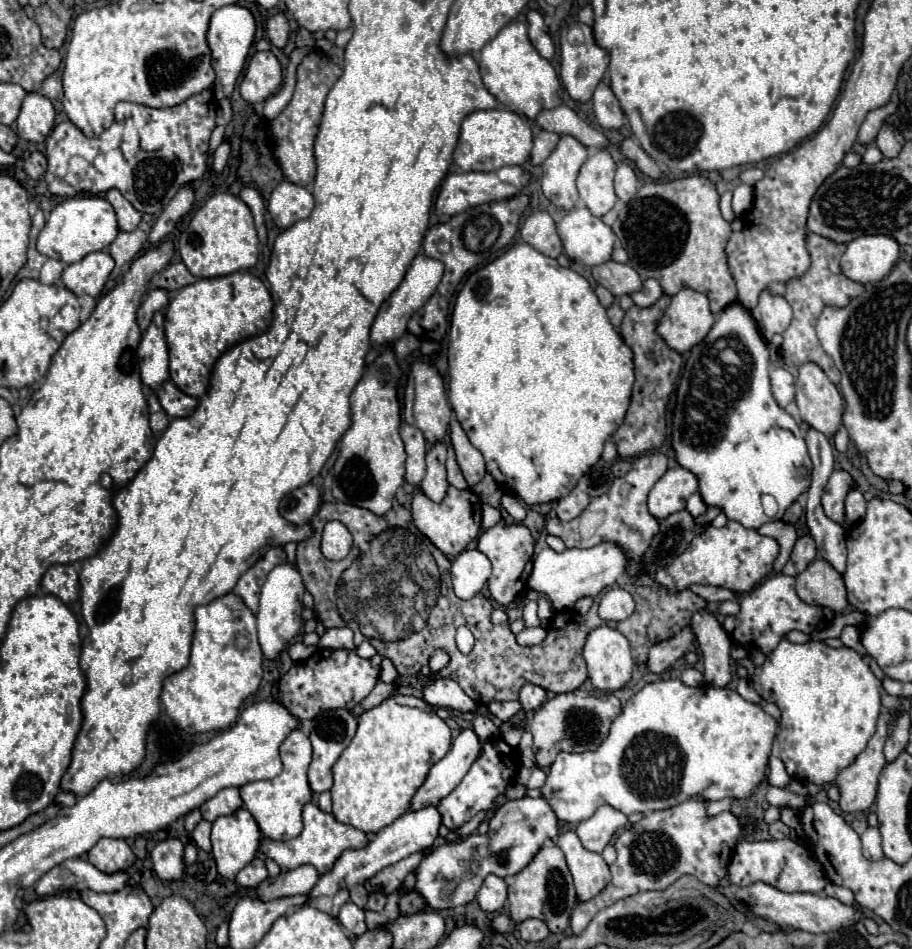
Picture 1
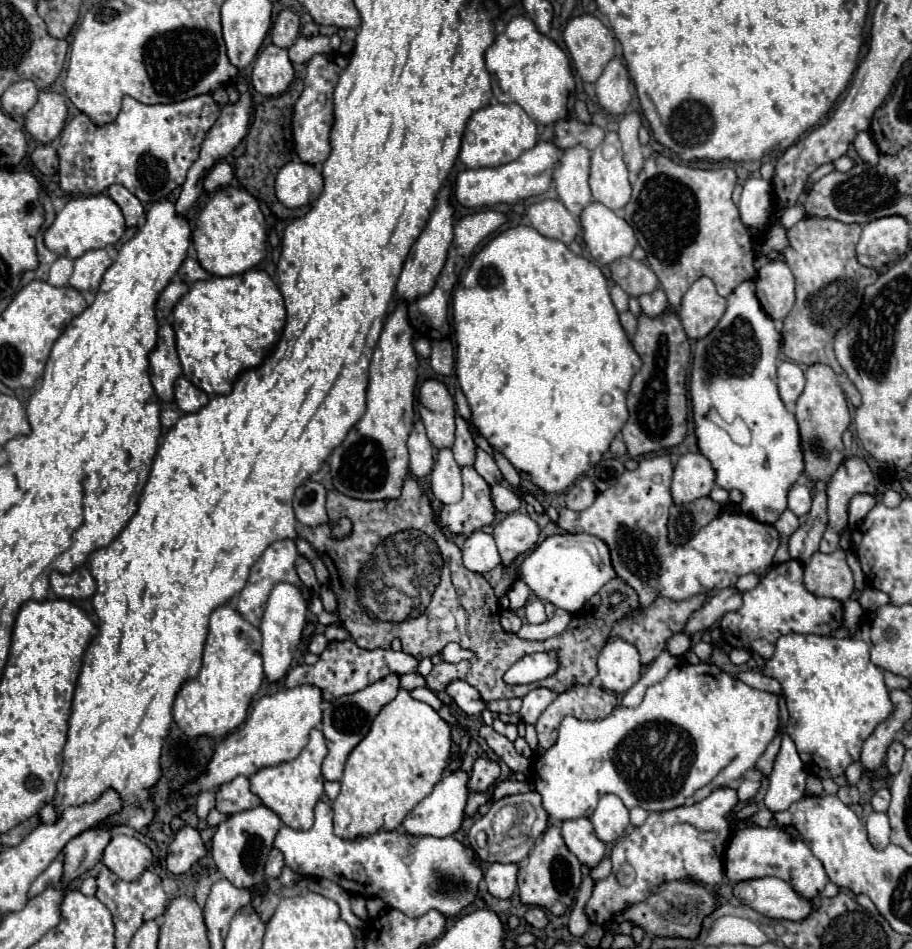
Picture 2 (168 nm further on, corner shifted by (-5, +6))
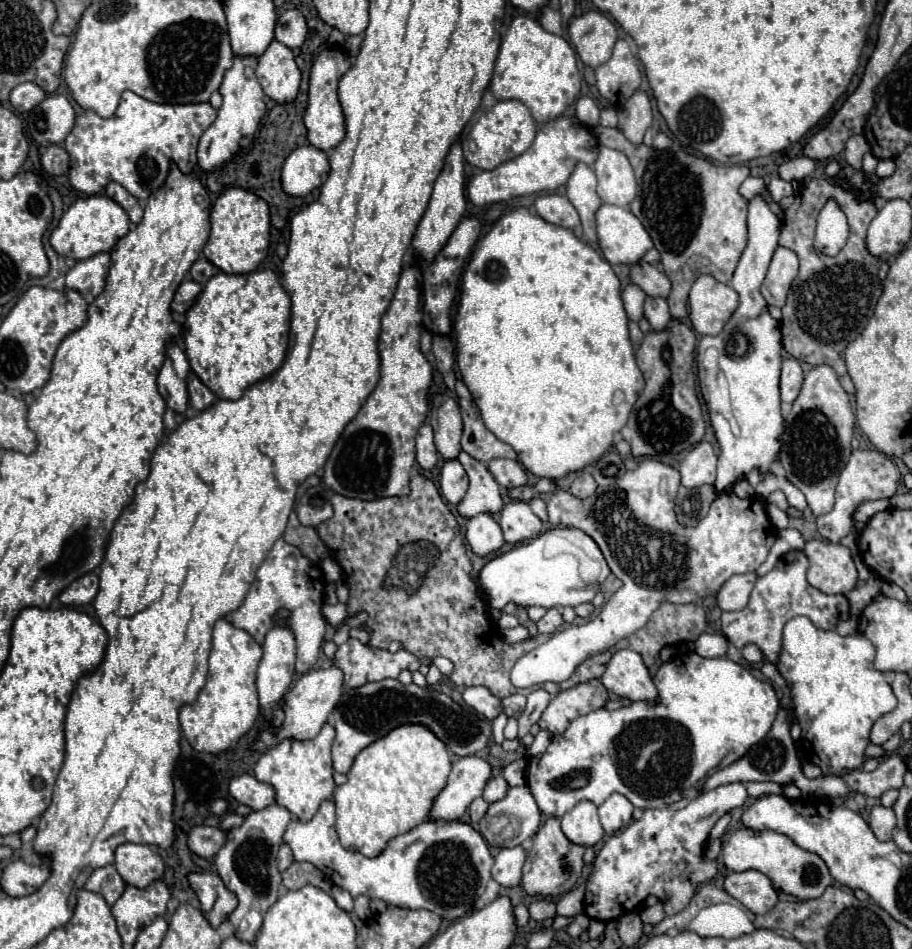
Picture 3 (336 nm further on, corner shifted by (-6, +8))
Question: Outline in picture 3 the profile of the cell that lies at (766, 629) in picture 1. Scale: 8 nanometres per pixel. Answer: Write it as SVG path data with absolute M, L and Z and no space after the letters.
M794 550L782 556L766 576L758 578L744 610L722 612L722 634L728 638L728 642L734 644L736 648L756 644L766 660L776 662L782 648L782 628L788 620L796 616L806 616L814 622L816 628L836 630L836 624L848 618L848 600L842 594L828 596L812 588L806 582L806 570L808 570L806 554Z

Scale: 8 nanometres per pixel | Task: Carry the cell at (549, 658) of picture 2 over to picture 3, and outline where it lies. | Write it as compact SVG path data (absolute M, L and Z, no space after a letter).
M644 457L638 463L636 470L628 470L616 484L608 488L598 488L594 496L586 500L578 500L570 496L566 490L558 490L552 494L548 502L548 520L552 526L572 526L584 530L594 538L600 546L610 570L614 576L622 580L622 588L604 604L600 614L582 626L570 626L566 630L554 632L554 636L534 648L532 652L524 654L512 668L510 680L516 688L530 688L544 682L564 682L576 670L582 660L592 656L594 652L602 652L614 646L620 638L626 638L646 626L650 614L668 600L674 592L690 592L692 602L700 598L714 596L720 586L732 578L734 574L748 574L754 572L768 556L770 546L776 540L776 528L770 524L764 502L758 498L738 498L732 492L720 492L714 504L710 506L710 514L700 520L696 528L682 528L672 512L672 504L680 486L680 474L672 466L666 466L656 457Z

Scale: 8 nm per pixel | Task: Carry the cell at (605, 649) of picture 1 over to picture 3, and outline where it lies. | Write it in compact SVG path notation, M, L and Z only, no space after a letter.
M624 648L618 650L610 662L606 664L606 672L602 674L600 682L606 686L608 692L616 696L626 696L632 702L636 700L656 700L658 690L648 674L638 652Z

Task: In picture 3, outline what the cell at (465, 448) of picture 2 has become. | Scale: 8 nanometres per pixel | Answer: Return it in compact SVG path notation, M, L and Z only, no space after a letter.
M456 380L456 394L458 394L458 404L464 420L464 430L462 430L462 450L470 454L472 458L480 462L488 462L494 458L510 458L516 460L516 452L498 440L482 422L478 406L474 404L466 384L462 380Z

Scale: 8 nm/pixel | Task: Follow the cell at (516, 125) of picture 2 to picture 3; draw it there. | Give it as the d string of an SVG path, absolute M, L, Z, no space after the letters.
M520 100L496 102L470 126L466 138L462 140L464 160L480 170L494 170L502 162L520 156L532 144L534 136L536 136L536 122L530 110Z

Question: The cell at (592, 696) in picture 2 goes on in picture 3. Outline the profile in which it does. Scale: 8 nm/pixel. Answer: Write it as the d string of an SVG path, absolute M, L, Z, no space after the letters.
M600 680L582 682L574 688L560 692L554 700L550 700L538 724L542 730L548 730L550 734L558 736L568 728L570 720L600 710L606 706L606 702L608 702L608 692Z

